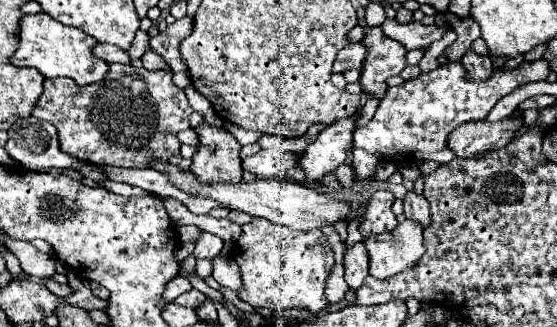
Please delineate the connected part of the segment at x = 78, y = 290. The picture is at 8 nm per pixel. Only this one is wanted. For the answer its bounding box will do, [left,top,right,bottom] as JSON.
[63,276,109,310]

